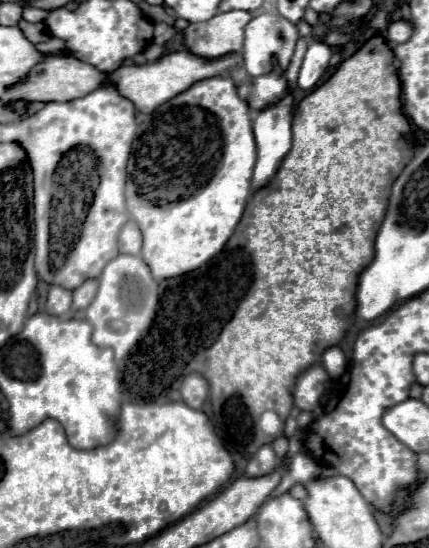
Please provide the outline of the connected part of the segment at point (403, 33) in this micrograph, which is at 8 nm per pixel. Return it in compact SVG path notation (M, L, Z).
M405 20L391 22L389 28L387 28L387 38L389 38L393 44L401 44L401 42L409 40L411 34L413 34L413 30L411 30L411 26L409 26Z

